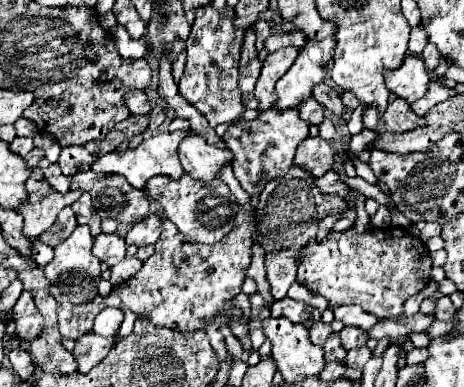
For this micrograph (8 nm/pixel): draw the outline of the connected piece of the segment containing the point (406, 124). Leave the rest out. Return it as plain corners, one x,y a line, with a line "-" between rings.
397,97
395,101
389,103
389,107
383,115
379,115
377,107
373,107
373,105
367,107
363,111
363,125
371,131
377,131
377,133
385,133
385,131
405,133
405,131
425,125
425,119
415,115
405,99

